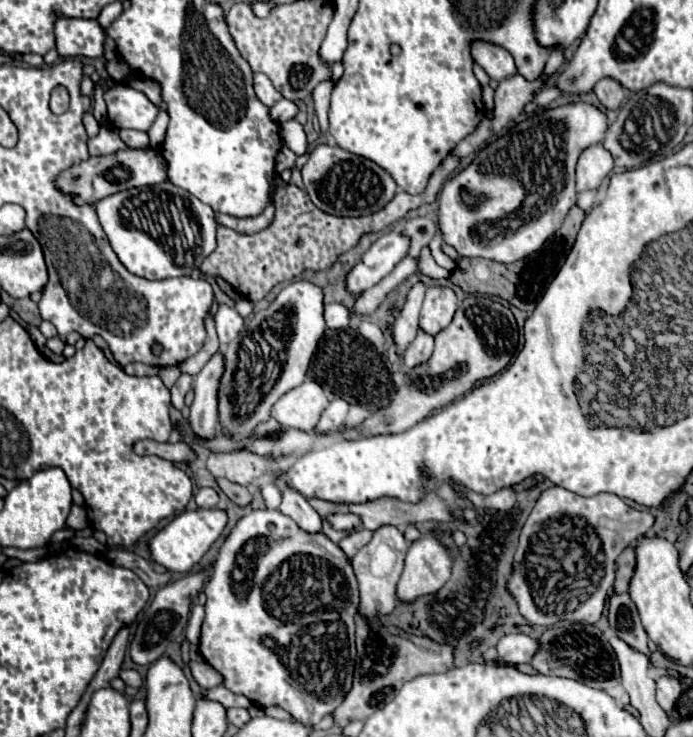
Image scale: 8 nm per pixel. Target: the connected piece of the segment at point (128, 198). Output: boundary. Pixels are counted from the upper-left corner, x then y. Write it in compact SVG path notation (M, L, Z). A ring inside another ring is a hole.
M169 181L109 195L95 205L95 211L119 261L137 277L167 279L191 275L207 257L207 245L215 251L217 223L213 209Z

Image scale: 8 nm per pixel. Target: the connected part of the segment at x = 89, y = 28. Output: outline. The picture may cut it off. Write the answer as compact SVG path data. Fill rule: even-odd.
M59 15L55 19L55 39L57 53L61 57L101 57L105 31L99 27L95 19L67 19L65 15Z

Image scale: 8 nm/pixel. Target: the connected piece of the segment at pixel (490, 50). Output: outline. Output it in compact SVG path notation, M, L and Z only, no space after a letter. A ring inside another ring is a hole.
M483 39L471 41L471 55L473 61L479 63L485 69L485 73L495 81L501 81L517 71L511 53L495 43L487 43Z

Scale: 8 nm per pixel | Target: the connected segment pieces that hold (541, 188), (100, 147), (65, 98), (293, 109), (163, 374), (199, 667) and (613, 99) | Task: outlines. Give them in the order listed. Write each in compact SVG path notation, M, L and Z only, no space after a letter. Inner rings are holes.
M589 103L563 105L539 111L517 123L503 137L477 153L473 163L449 179L439 193L439 227L445 243L453 245L463 257L485 257L497 263L513 263L535 253L563 223L575 205L575 163L585 147L603 141L607 117Z
M103 127L97 137L89 139L89 155L109 155L129 147L119 139L119 131L115 127Z
M57 87L51 93L51 111L53 113L63 113L63 111L67 111L67 107L69 107L69 95L63 87Z
M281 99L271 107L271 117L277 123L285 123L289 119L293 119L299 113L299 107L295 103L291 103L291 99Z
M161 367L159 369L159 377L163 379L163 383L167 387L171 387L179 379L179 375L181 375L181 369L179 367Z
M190 660L191 673L202 689L210 689L223 684L223 677L205 662Z
M601 79L595 85L595 95L607 111L615 111L621 107L621 103L625 99L625 89L613 79Z

